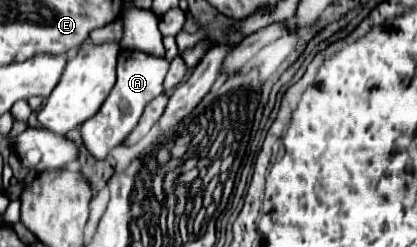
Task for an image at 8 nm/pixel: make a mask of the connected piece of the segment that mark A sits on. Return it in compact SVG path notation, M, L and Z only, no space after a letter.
M121 50L117 58L117 84L113 86L111 94L103 102L101 110L81 124L81 136L87 150L97 158L103 160L115 146L123 144L123 140L131 134L137 126L145 106L163 92L163 80L169 70L169 60L151 56L145 52L135 50Z

